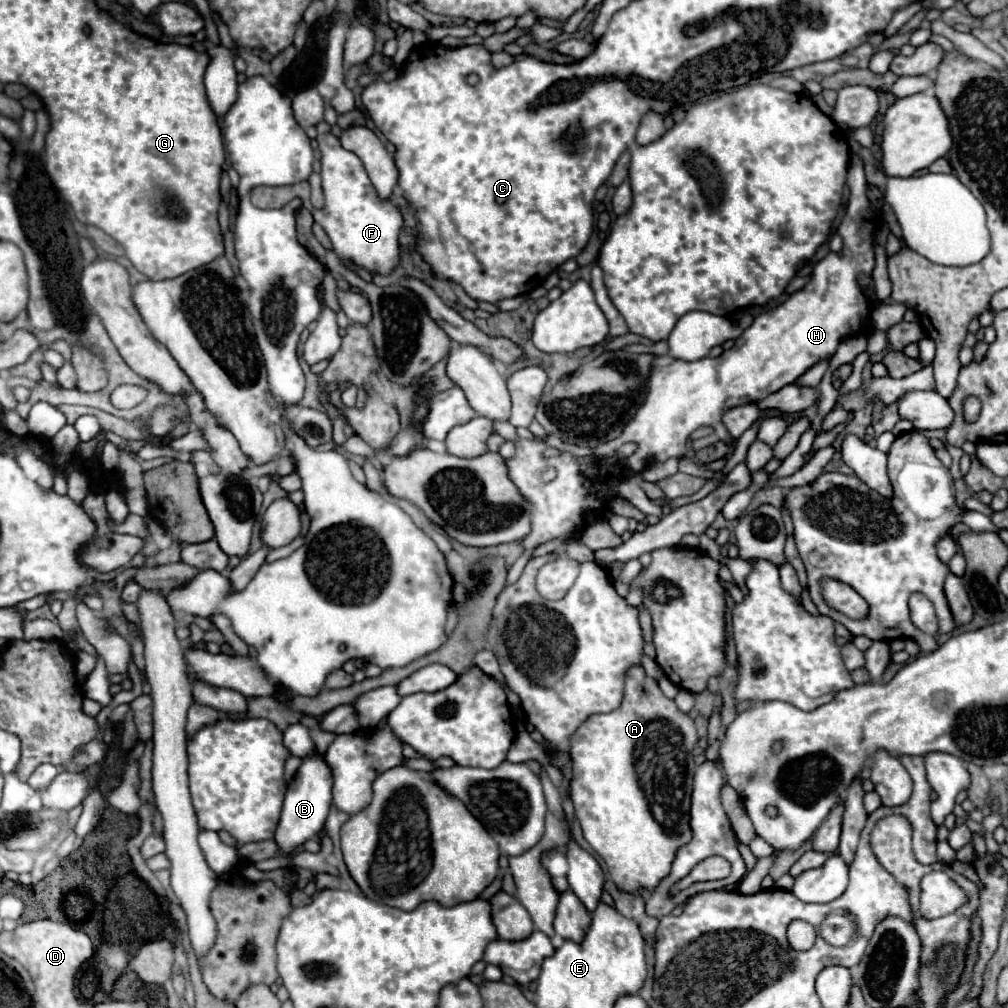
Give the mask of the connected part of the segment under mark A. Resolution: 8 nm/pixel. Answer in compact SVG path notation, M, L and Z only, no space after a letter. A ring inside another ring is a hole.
M634 666L626 678L626 694L622 704L608 714L590 716L570 736L570 756L574 760L572 802L584 838L594 852L606 862L610 878L622 892L650 894L662 878L670 874L670 866L678 848L692 840L690 830L690 794L694 778L694 748L698 736L688 714L680 712L674 700L668 700L658 684Z

